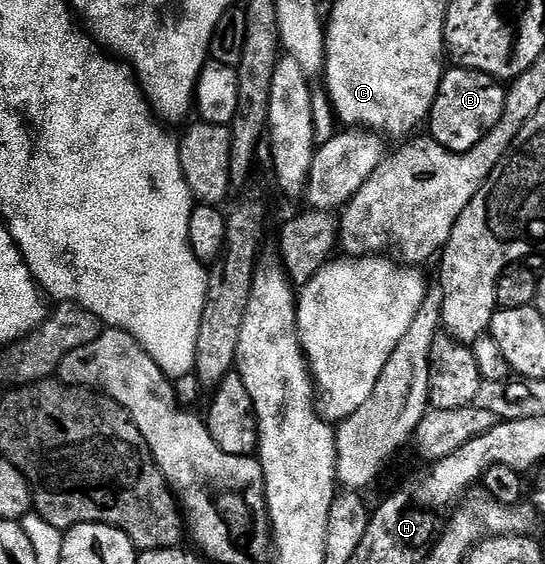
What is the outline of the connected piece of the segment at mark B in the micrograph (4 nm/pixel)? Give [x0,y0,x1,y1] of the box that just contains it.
[429,66,507,151]

